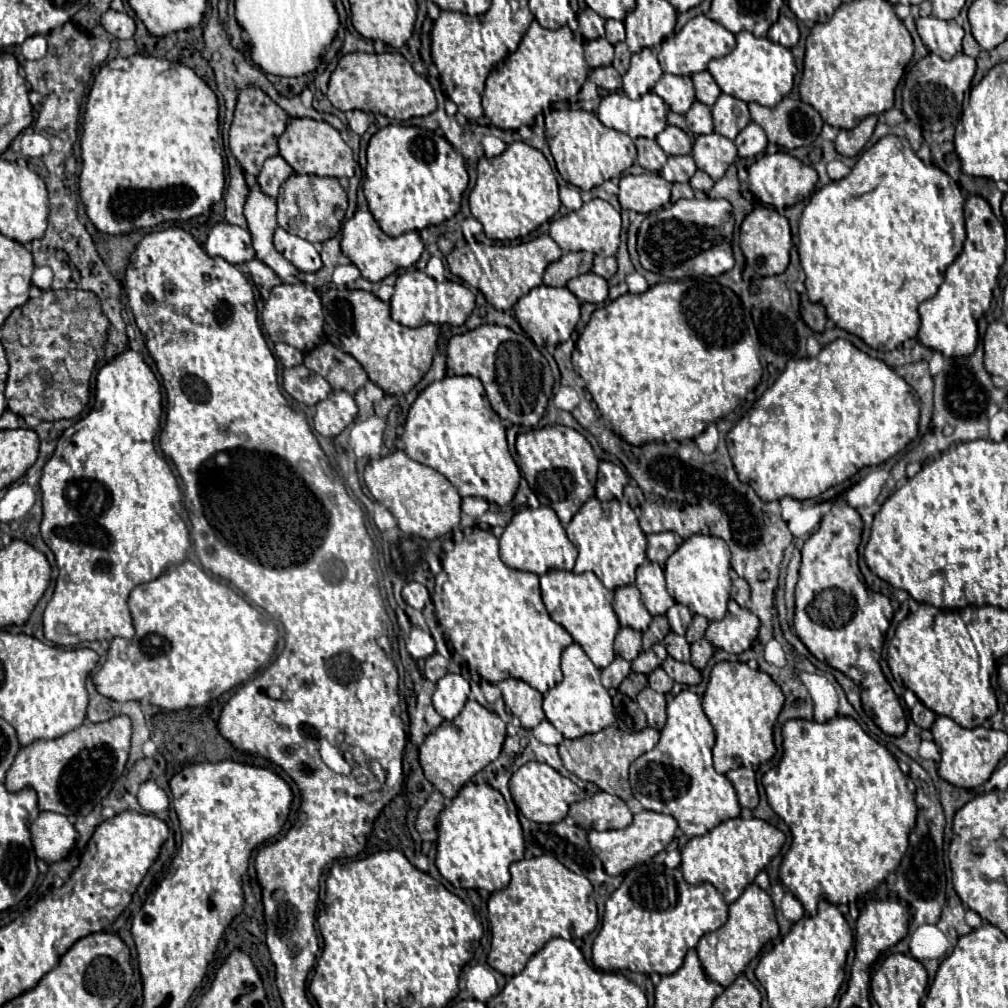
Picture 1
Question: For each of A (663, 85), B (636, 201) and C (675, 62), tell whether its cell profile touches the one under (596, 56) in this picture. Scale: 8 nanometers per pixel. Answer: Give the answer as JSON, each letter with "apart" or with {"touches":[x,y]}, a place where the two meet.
{"A":"apart","B":"apart","C":"apart"}

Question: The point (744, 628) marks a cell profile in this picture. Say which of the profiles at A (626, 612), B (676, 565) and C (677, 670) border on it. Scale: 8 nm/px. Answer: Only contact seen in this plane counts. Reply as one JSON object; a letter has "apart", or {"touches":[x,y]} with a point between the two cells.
{"A":"apart","B":{"touches":[725,615]},"C":"apart"}

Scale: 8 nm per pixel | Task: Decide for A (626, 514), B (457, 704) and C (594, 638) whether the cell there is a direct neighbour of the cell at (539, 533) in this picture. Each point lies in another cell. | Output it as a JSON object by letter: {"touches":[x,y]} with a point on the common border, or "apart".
{"A":{"touches":[572,545]},"B":"apart","C":{"touches":[556,569]}}

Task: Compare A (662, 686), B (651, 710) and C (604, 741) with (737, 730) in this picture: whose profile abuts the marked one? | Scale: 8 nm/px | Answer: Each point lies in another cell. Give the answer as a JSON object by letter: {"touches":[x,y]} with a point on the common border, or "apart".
{"A":"apart","B":"apart","C":"apart"}

